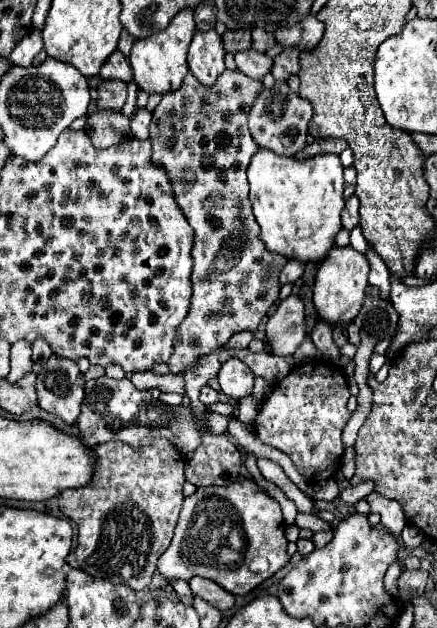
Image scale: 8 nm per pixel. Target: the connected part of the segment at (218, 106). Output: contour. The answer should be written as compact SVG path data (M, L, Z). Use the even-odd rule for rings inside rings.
M225 69L219 75L219 81L211 87L199 85L193 73L187 73L183 85L175 93L165 93L161 103L153 111L153 121L149 125L149 137L153 145L153 161L163 165L171 177L175 201L187 217L189 225L195 231L193 245L193 297L189 315L177 329L175 351L169 359L169 367L173 373L183 371L193 365L197 357L207 355L213 349L223 347L231 335L251 329L255 331L267 309L279 297L279 273L287 263L287 257L269 253L259 239L259 225L251 213L249 203L249 185L245 169L259 149L255 139L247 129L247 115L251 111L253 99L263 89L261 81L251 81L251 77L239 73L237 69Z

